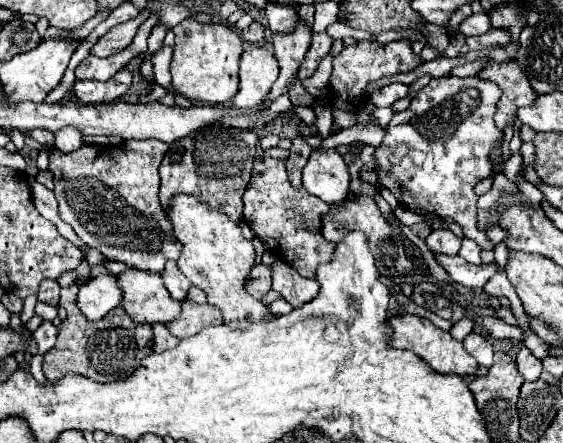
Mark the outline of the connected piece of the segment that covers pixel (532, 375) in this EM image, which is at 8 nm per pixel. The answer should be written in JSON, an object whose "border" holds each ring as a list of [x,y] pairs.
{"border":[[[520,348],[520,350],[518,350],[516,364],[518,364],[520,372],[524,374],[524,380],[526,380],[526,382],[532,382],[532,380],[540,378],[540,372],[542,372],[542,360],[536,358],[528,348]]]}

